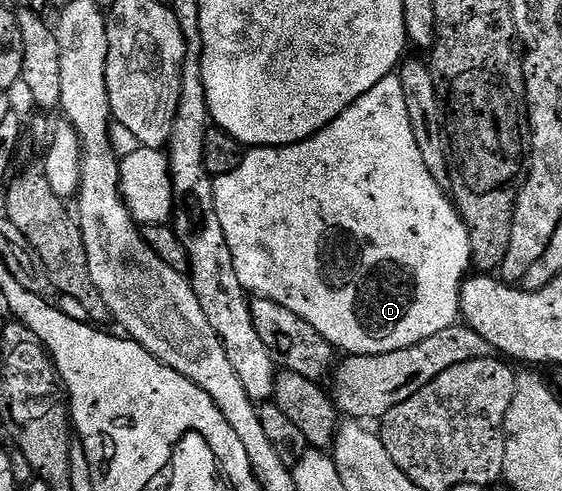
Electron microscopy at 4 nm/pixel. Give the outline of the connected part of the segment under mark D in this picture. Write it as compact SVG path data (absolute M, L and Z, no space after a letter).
M391 75L380 79L376 87L360 95L360 99L352 102L339 117L332 119L332 123L325 125L307 141L277 147L254 147L247 152L250 154L243 161L242 153L243 145L220 128L211 127L204 135L204 167L214 178L216 215L220 219L220 227L224 227L224 239L228 239L232 263L242 282L258 281L257 292L261 296L273 297L276 303L296 311L296 315L312 323L312 327L316 327L316 331L320 331L320 335L324 335L324 339L328 339L335 350L346 355L400 351L436 335L436 331L452 327L459 320L460 290L472 265L470 232L458 216L458 210L455 209L447 190L432 176L428 167L424 167L420 147L416 147L416 135L412 135L408 106L404 104L404 87L400 87L398 76Z

